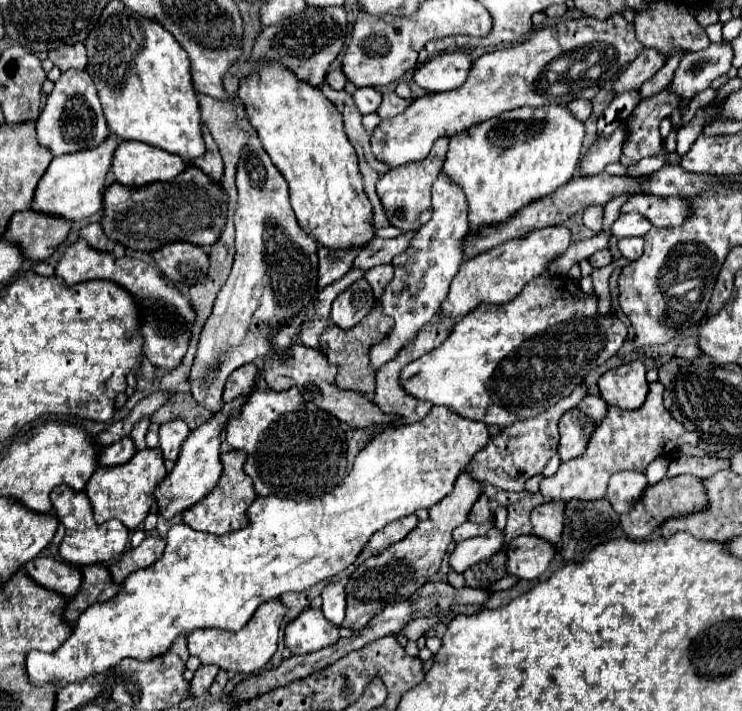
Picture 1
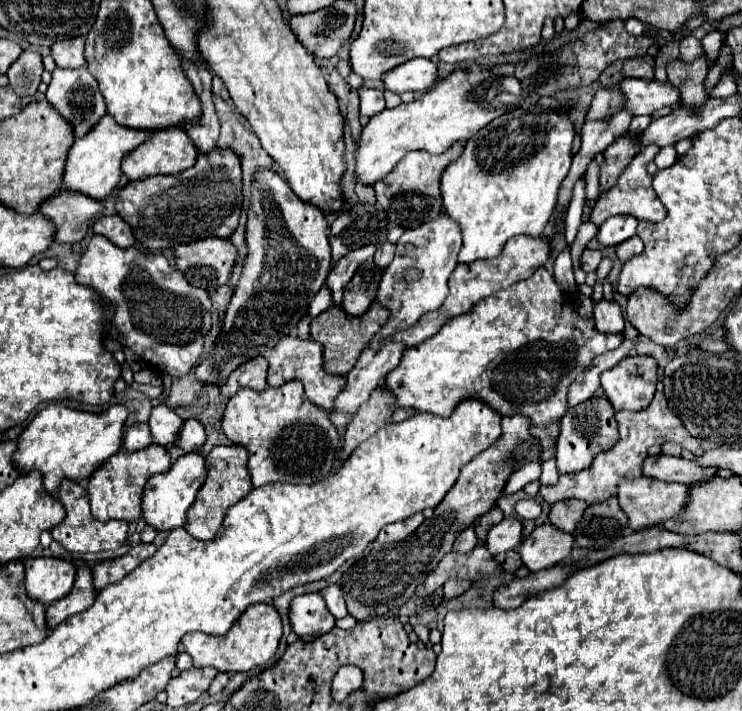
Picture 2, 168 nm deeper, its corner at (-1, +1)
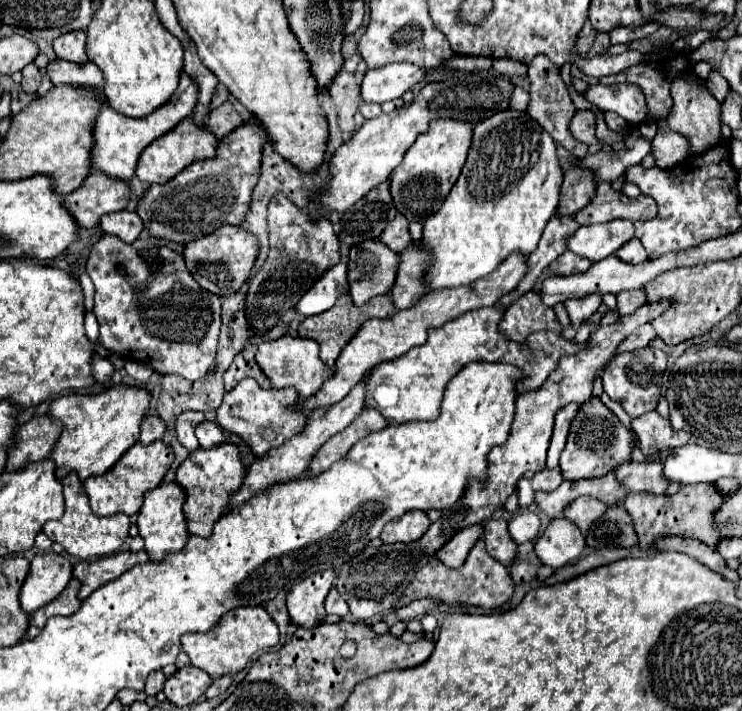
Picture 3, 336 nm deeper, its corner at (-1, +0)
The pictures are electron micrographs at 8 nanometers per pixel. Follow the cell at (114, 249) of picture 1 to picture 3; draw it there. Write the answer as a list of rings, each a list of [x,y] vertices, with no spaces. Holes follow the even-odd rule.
[[[118,211],[118,213],[108,213],[100,219],[100,227],[104,233],[120,237],[124,243],[134,243],[138,235],[142,233],[144,225],[142,219],[134,211]]]

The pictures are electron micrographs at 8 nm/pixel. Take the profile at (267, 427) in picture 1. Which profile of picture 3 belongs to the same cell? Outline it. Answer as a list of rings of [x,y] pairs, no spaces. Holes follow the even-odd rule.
[[[242,379],[230,393],[226,393],[224,403],[216,413],[216,423],[224,431],[242,437],[256,457],[268,455],[270,449],[280,447],[292,435],[302,433],[308,423],[308,417],[298,409],[298,391],[294,387],[266,391],[252,379]]]

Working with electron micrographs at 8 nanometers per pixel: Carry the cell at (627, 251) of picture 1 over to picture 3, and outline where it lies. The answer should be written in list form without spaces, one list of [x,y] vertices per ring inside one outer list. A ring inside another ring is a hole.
[[[636,237],[630,239],[628,243],[624,243],[624,247],[620,247],[620,251],[616,251],[616,257],[626,263],[644,263],[648,259],[644,245]]]

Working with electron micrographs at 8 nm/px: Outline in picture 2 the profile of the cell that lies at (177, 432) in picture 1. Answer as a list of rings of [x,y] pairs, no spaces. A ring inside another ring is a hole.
[[[186,420],[176,444],[184,448],[184,452],[192,452],[192,450],[198,450],[204,442],[206,442],[204,426],[198,420]]]

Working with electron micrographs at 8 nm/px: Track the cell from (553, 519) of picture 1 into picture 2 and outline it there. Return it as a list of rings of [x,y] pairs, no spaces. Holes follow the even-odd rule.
[[[570,498],[570,500],[564,500],[564,502],[556,502],[550,508],[548,522],[554,524],[556,528],[564,530],[564,532],[574,532],[576,524],[580,522],[580,516],[586,510],[586,506],[588,506],[586,502],[580,502],[576,498]]]

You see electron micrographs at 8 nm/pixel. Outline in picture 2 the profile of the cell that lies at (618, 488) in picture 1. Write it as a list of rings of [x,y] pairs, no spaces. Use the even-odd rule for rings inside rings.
[[[638,478],[638,480],[620,482],[618,500],[620,500],[620,508],[628,516],[628,526],[636,532],[648,526],[662,524],[670,518],[676,518],[686,508],[688,492],[690,492],[690,486],[684,486],[684,484],[668,484],[668,482],[656,482],[652,478]]]

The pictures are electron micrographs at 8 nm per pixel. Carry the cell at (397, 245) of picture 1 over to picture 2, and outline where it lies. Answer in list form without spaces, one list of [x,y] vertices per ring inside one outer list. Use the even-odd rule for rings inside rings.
[[[374,244],[364,246],[364,248],[358,248],[358,250],[352,250],[352,252],[348,252],[344,258],[340,258],[340,260],[334,264],[334,268],[330,270],[330,274],[328,274],[328,278],[326,278],[326,288],[332,292],[334,306],[340,306],[344,286],[350,282],[350,278],[354,276],[356,268],[358,268],[362,262],[372,260],[374,250],[376,250]]]

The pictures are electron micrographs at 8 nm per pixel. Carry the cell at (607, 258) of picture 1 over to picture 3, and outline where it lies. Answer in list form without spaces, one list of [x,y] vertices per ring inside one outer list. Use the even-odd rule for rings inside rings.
[[[566,251],[564,255],[560,255],[560,259],[556,259],[556,263],[550,263],[550,271],[554,275],[574,275],[574,273],[588,271],[590,265],[592,265],[590,259],[584,259],[572,251]]]

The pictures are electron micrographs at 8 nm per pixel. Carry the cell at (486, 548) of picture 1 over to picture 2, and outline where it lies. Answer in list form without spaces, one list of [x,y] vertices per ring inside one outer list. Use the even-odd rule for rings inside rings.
[[[506,518],[488,532],[488,542],[484,546],[492,554],[508,552],[522,542],[522,530],[524,530],[524,526],[522,526],[520,518]]]

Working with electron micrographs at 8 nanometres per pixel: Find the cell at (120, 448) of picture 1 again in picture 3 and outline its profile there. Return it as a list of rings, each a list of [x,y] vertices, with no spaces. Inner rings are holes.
[[[146,417],[142,421],[142,425],[140,425],[140,439],[138,441],[142,445],[150,445],[152,441],[162,439],[164,431],[166,431],[166,427],[164,427],[164,423],[162,423],[160,417]]]

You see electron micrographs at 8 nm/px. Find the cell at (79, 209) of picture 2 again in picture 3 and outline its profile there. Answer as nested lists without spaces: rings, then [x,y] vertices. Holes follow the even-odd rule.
[[[88,175],[78,191],[66,195],[64,209],[68,209],[80,229],[92,229],[98,225],[104,213],[116,213],[124,209],[128,199],[130,191],[126,183],[104,179],[104,175]]]

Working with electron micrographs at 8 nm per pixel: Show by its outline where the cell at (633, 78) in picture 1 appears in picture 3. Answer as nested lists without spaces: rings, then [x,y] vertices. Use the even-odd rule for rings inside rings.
[[[584,109],[584,111],[576,111],[574,119],[572,119],[572,135],[576,135],[576,139],[580,139],[582,143],[598,143],[594,137],[594,127],[596,127],[596,111],[592,109]]]

